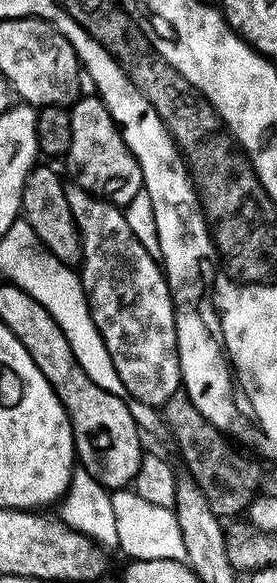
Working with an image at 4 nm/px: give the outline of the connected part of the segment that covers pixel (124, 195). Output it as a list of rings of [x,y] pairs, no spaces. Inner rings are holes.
[[[80,96],[70,106],[73,123],[73,139],[65,155],[70,180],[89,191],[94,197],[102,197],[115,205],[124,207],[143,189],[143,176],[139,161],[129,151],[122,132],[109,115],[102,97]]]

